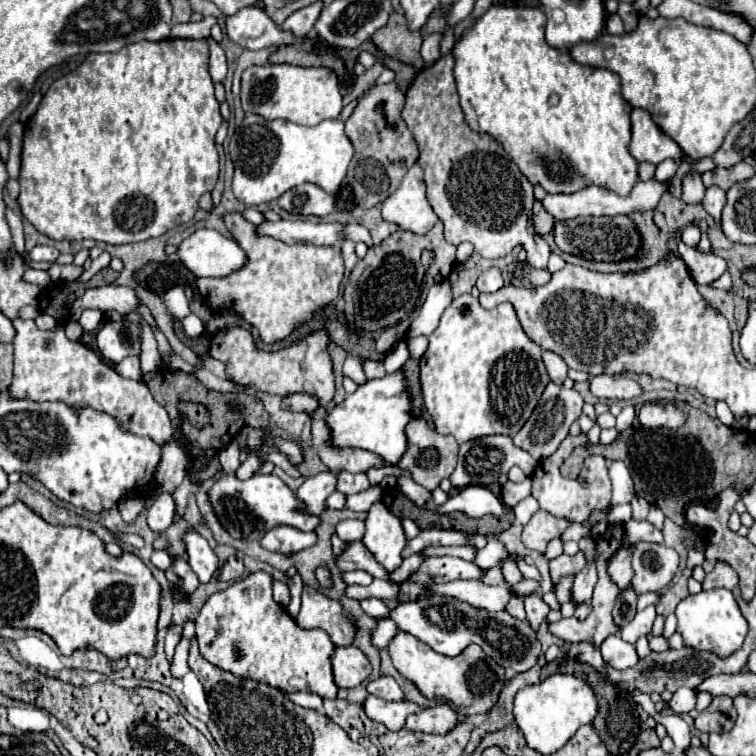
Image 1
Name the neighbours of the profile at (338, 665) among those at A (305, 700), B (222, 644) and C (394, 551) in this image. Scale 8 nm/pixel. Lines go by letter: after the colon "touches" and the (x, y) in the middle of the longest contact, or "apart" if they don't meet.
A: apart
B: touches (332, 670)
C: apart

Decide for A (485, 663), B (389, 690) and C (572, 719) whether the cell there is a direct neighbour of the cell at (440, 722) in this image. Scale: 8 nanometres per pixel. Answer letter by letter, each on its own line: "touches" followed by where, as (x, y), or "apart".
A: touches (450, 705)
B: apart
C: apart

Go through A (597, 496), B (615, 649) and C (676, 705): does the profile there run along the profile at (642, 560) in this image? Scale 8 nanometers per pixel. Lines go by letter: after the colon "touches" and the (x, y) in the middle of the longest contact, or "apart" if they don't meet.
A: apart
B: apart
C: apart

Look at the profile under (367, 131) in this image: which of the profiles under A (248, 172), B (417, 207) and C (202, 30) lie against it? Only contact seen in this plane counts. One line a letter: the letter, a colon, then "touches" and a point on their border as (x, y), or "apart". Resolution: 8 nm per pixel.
A: touches (353, 148)
B: touches (399, 185)
C: apart

